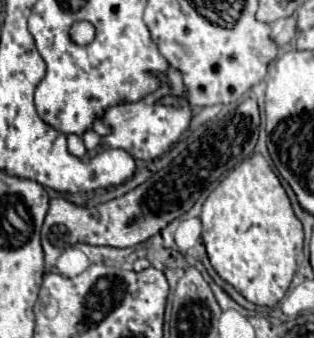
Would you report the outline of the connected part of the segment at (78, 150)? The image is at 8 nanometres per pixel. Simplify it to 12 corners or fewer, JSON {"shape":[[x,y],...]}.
{"shape":[[67,135],[67,149],[75,157],[85,155],[85,145],[77,135]]}

